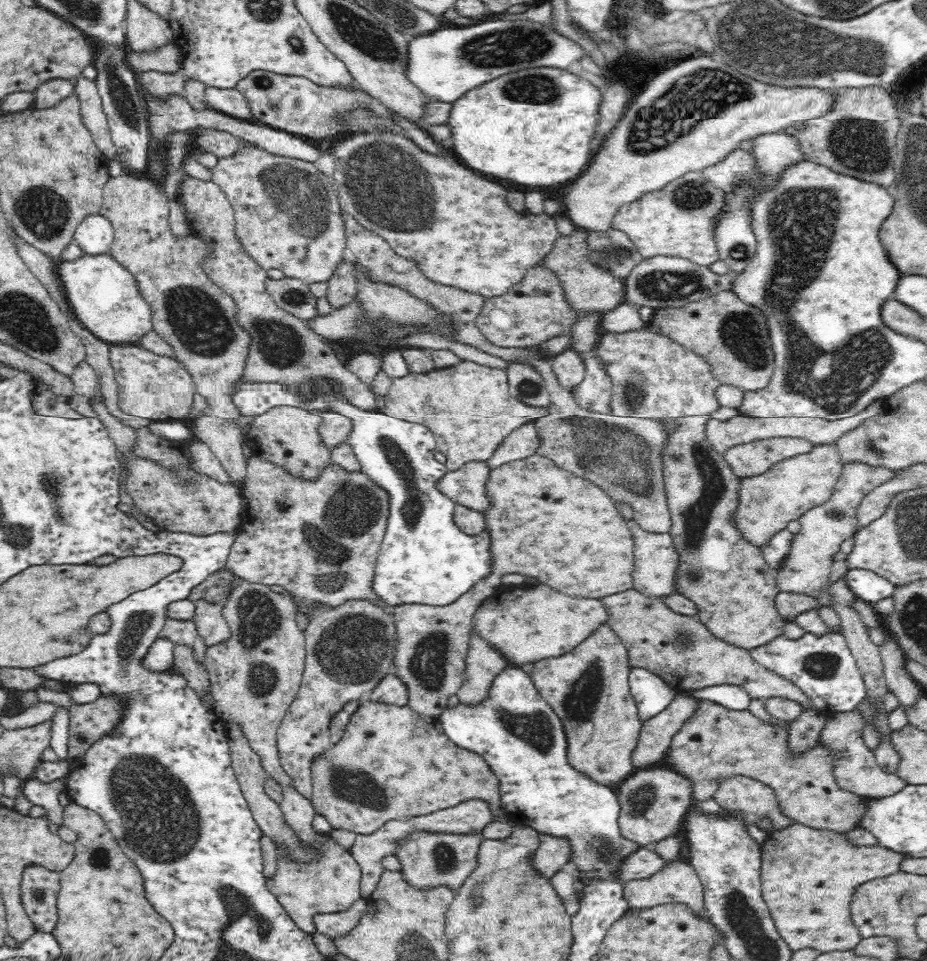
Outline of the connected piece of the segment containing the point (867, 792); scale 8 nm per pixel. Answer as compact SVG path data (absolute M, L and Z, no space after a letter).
M858 711L834 713L825 722L820 731L818 741L826 745L830 751L834 751L837 762L834 766L834 775L836 783L840 789L856 793L861 797L870 797L872 799L884 798L891 794L900 792L908 784L895 774L890 774L879 767L876 762L875 754L864 744L861 736L864 727L864 718Z

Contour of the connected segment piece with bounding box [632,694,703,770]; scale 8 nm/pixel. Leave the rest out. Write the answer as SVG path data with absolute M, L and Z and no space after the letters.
M676 694L660 714L642 722L638 744L632 750L634 769L652 766L664 757L672 736L682 728L690 716L696 714L702 699Z

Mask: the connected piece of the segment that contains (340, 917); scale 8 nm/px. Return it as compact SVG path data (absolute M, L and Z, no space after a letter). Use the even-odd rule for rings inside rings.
M363 897L356 900L356 903L346 911L316 914L312 921L316 925L316 931L335 939L348 934L366 913L368 913L367 900Z

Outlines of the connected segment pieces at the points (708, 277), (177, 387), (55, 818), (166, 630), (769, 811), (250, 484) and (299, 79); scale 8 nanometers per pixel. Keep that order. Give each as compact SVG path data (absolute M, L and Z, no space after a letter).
M655 256L642 259L632 268L632 272L624 278L626 283L626 301L630 305L648 306L661 309L675 306L680 308L684 304L714 296L722 290L729 290L733 281L734 273L717 275L710 271L707 266L700 266L690 260L678 257Z
M137 344L109 345L110 365L115 373L118 406L131 417L149 422L177 420L183 422L192 408L196 386L188 370L177 358L160 357Z
M72 762L70 772L64 778L58 778L54 782L40 782L34 778L25 781L21 786L24 798L32 802L33 805L42 806L45 808L49 818L56 826L60 827L63 824L63 808L58 801L59 794L66 790L67 778L72 774L74 769L78 769L76 764Z
M167 618L159 638L170 639L175 645L184 644L195 652L195 659L205 664L207 646L197 632L194 621Z
M736 775L719 784L713 796L716 804L724 810L735 810L756 820L767 818L772 833L795 824L782 813L774 789L752 777Z
M254 451L252 456L247 459L247 473L244 478L245 488L242 489L243 502L245 503L244 521L240 524L240 530L236 534L236 540L232 544L230 554L228 555L224 568L230 569L235 576L239 576L242 580L247 580L253 583L262 583L274 589L282 588L287 590L291 596L295 597L296 612L304 614L304 618L310 618L310 607L314 604L325 604L336 608L348 600L365 600L372 604L388 609L386 602L376 596L374 589L372 589L372 582L375 576L375 566L378 554L381 552L381 544L385 530L387 529L387 520L389 515L388 493L384 489L380 489L378 485L373 484L369 480L368 475L365 475L361 470L357 473L346 472L341 466L337 464L328 464L326 468L316 476L316 480L305 480L305 478L297 478L291 476L285 471L285 468L280 467L279 464L269 462L263 456L260 456L258 451Z
M266 70L250 72L235 86L248 101L254 122L289 132L301 138L326 138L342 132L346 125L340 123L340 114L354 108L374 110L372 95L360 89L344 89L342 85L319 85L304 76L276 74Z

